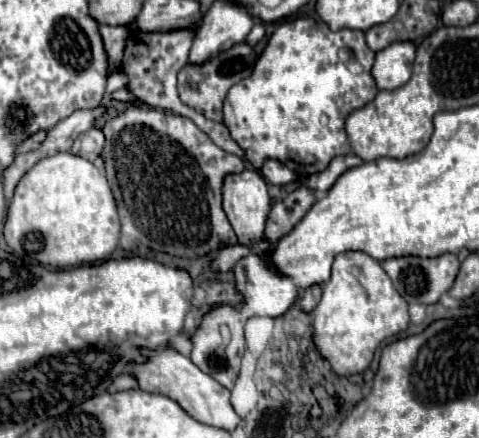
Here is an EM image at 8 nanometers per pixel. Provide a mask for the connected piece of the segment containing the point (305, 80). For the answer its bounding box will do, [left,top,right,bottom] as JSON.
[223,17,379,175]

